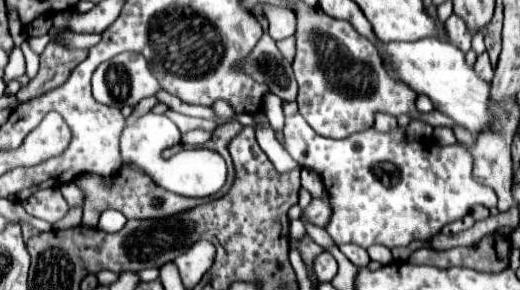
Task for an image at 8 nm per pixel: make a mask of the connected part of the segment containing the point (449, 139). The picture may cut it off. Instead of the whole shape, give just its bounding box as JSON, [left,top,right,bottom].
[433,127,457,145]

